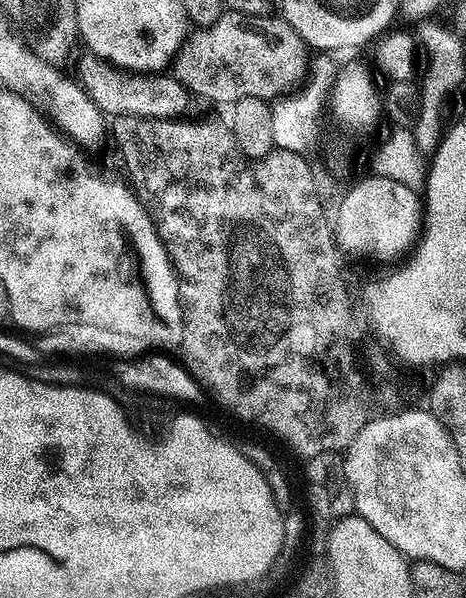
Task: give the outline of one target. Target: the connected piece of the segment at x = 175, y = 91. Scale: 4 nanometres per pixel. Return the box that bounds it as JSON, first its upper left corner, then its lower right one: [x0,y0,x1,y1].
[77,59,188,119]

